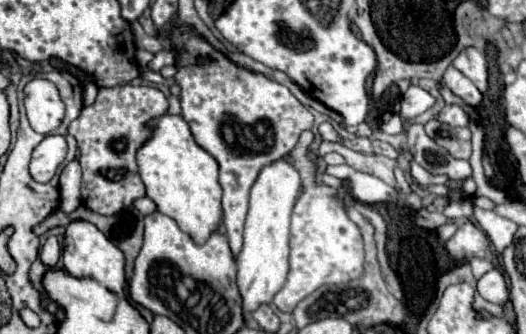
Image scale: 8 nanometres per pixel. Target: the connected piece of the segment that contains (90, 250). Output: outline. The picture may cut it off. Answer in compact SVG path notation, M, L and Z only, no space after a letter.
M82 219L72 221L64 233L62 257L64 257L64 267L70 275L92 277L106 289L112 289L114 293L120 293L120 295L124 293L124 287L126 287L124 255L112 241L108 241L108 237L104 237L104 233L100 233L100 229L96 229L96 225Z

